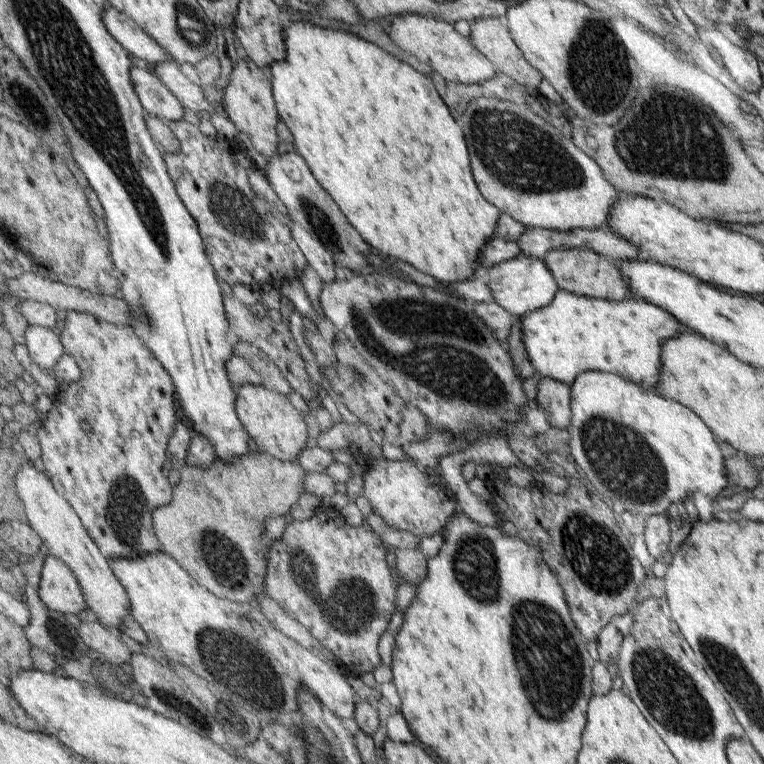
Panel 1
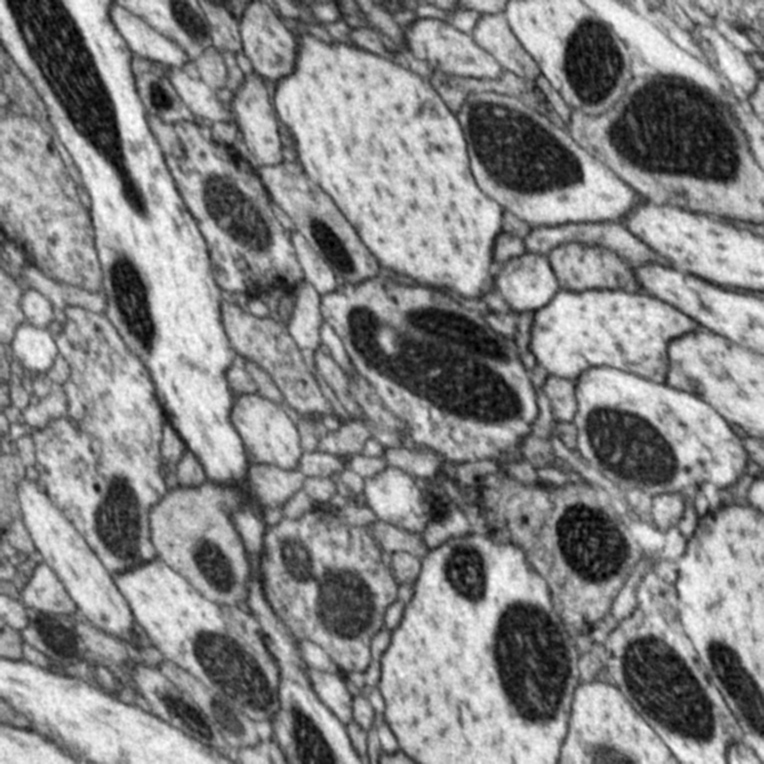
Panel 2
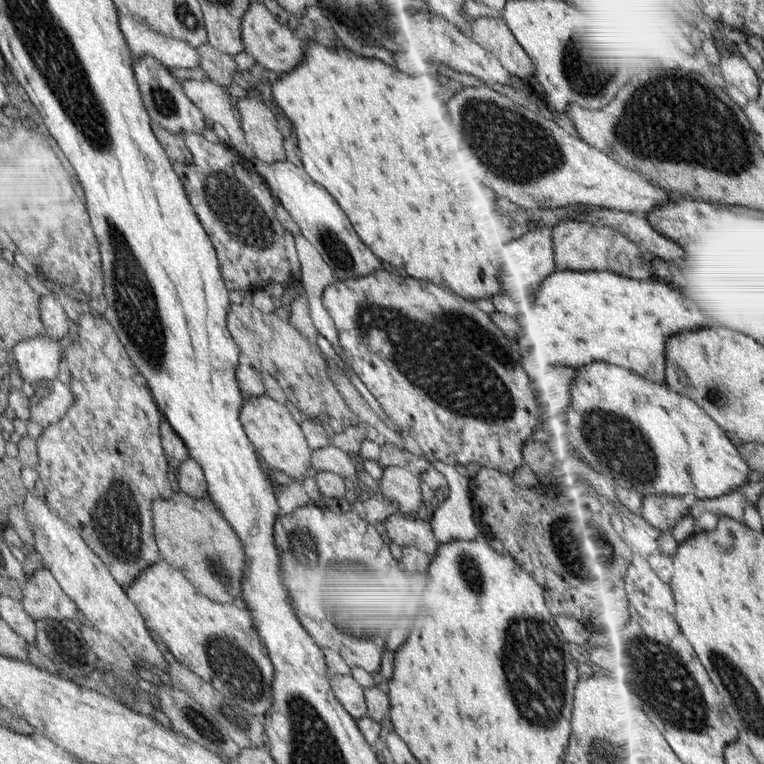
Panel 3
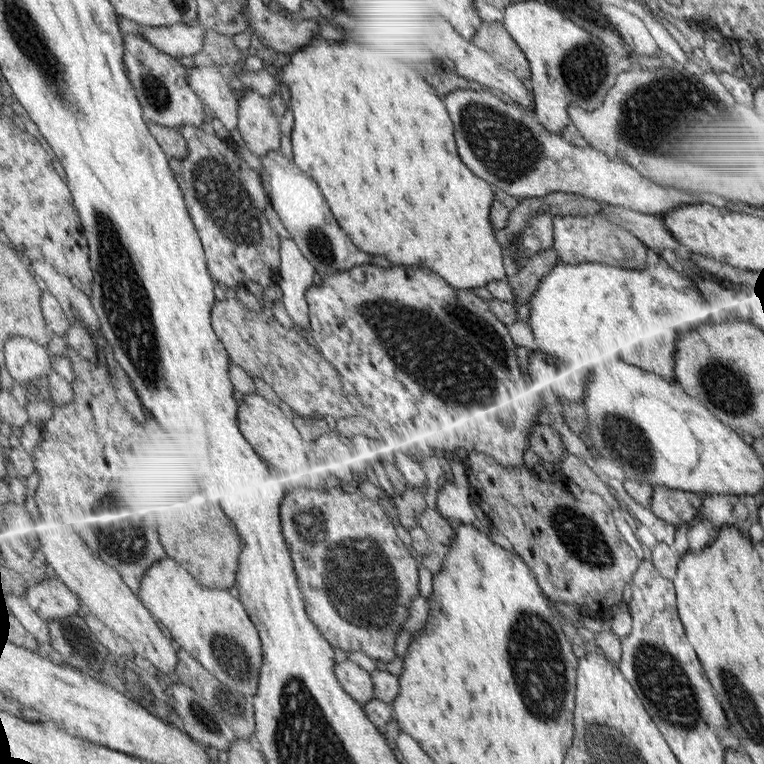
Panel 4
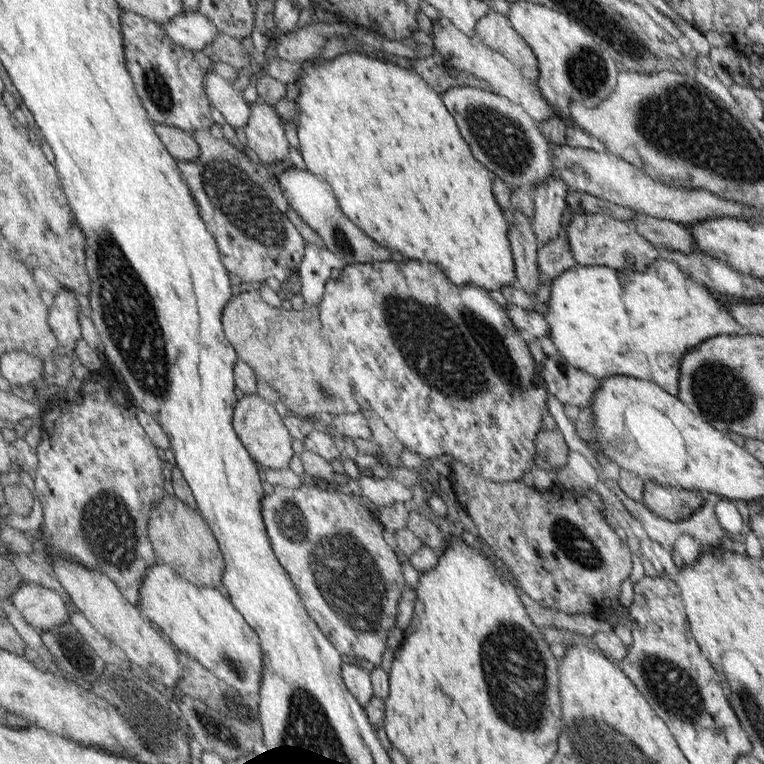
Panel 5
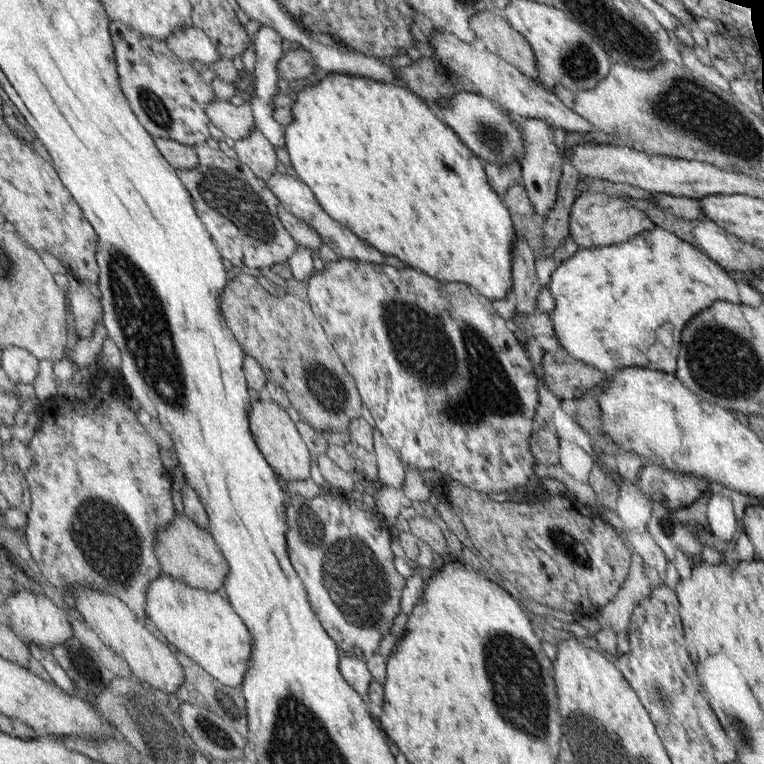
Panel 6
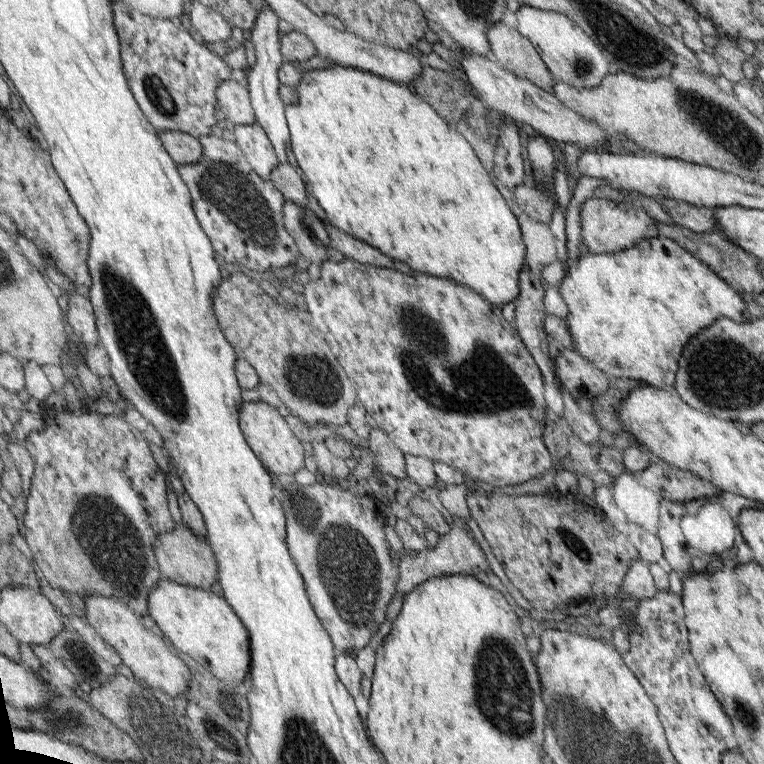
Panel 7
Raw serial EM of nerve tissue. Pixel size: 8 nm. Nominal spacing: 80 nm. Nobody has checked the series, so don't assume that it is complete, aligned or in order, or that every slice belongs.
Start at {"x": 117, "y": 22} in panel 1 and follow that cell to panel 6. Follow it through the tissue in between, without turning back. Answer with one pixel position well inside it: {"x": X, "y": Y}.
{"x": 194, "y": 45}

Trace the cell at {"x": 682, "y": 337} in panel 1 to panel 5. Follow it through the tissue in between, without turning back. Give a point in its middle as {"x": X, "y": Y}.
{"x": 744, "y": 384}

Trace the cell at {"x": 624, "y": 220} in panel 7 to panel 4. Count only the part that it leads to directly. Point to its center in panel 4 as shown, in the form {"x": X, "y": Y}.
{"x": 592, "y": 239}

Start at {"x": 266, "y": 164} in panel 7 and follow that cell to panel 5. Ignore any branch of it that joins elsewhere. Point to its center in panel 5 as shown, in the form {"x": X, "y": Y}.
{"x": 266, "y": 136}

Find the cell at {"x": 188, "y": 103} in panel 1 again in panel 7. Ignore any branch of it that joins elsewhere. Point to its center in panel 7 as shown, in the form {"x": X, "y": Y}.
{"x": 235, "y": 100}

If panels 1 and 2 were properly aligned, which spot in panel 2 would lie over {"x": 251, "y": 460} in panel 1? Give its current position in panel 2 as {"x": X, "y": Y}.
{"x": 245, "y": 466}

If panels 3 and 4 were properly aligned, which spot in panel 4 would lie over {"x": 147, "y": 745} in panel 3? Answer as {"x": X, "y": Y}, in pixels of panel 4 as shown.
{"x": 150, "y": 734}

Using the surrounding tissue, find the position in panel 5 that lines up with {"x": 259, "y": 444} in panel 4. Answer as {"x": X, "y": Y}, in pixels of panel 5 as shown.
{"x": 249, "y": 440}

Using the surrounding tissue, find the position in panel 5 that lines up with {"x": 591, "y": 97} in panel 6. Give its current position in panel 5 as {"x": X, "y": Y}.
{"x": 596, "y": 105}

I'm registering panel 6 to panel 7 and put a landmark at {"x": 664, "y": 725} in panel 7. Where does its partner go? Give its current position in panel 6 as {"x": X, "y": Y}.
{"x": 663, "y": 736}

